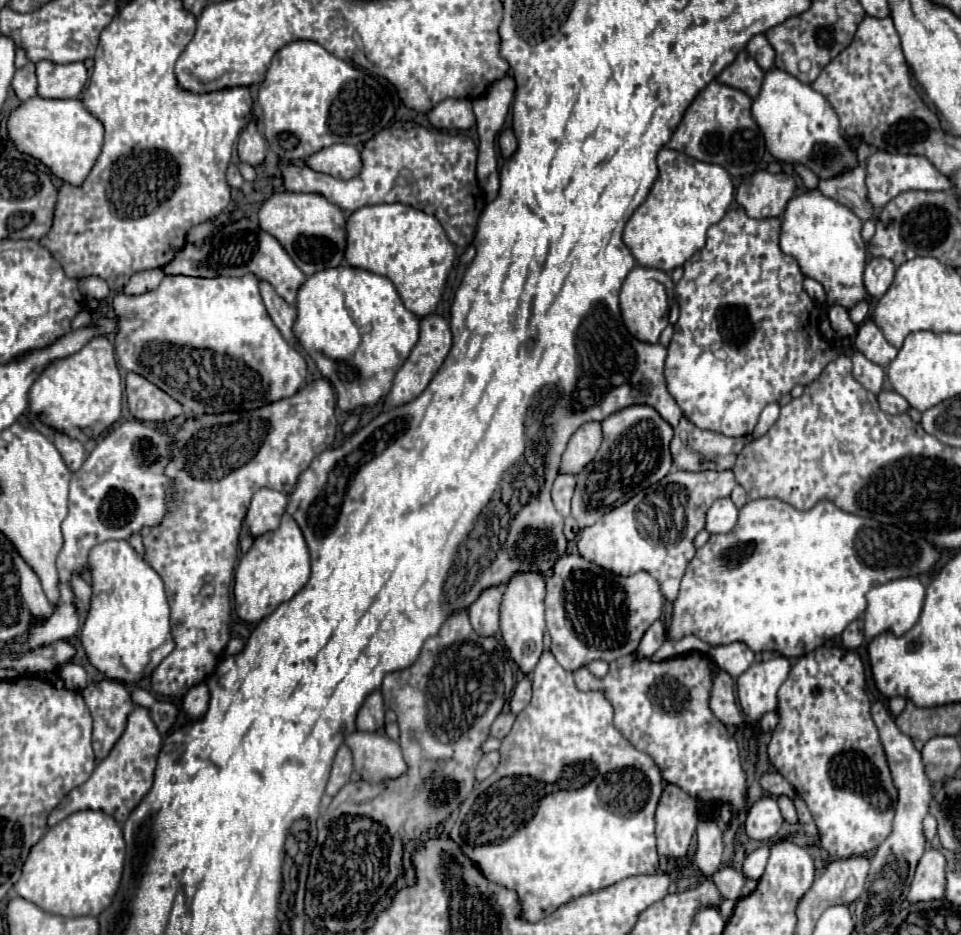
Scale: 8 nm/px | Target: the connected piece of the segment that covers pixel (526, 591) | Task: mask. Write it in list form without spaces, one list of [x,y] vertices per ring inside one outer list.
[[[515,574],[505,586],[501,602],[501,638],[509,650],[511,660],[521,668],[523,674],[531,674],[537,660],[543,654],[545,638],[545,580],[541,574]]]

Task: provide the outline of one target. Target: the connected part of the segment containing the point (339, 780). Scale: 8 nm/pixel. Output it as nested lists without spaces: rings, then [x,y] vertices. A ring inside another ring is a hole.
[[[343,744],[339,748],[337,756],[335,756],[335,762],[333,762],[331,778],[329,778],[329,784],[327,784],[327,794],[335,796],[349,782],[351,772],[353,772],[353,756],[351,756],[349,746]]]

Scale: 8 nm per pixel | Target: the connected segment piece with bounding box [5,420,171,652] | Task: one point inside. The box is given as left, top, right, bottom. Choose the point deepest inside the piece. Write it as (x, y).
(121, 487)

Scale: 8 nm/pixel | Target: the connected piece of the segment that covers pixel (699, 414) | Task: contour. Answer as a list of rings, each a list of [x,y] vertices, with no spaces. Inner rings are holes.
[[[743,208],[737,210],[729,210],[725,214],[725,220],[721,220],[721,224],[715,224],[713,228],[709,228],[709,236],[705,242],[705,248],[701,248],[701,252],[695,252],[685,264],[685,274],[677,284],[677,294],[679,294],[679,306],[681,306],[681,314],[679,320],[675,324],[675,334],[673,340],[669,344],[669,354],[665,360],[665,378],[667,378],[667,388],[669,394],[675,398],[677,406],[681,408],[683,416],[687,420],[691,420],[697,428],[703,430],[713,430],[725,436],[751,436],[757,418],[761,414],[761,410],[771,404],[781,400],[781,396],[789,394],[793,390],[793,386],[801,384],[807,386],[813,380],[817,380],[817,376],[825,370],[825,366],[829,362],[833,362],[837,356],[841,356],[841,348],[829,340],[825,340],[819,332],[819,322],[817,322],[817,310],[813,300],[807,296],[807,292],[803,290],[803,274],[799,264],[793,260],[793,256],[787,256],[781,252],[779,248],[779,228],[781,228],[781,220],[779,218],[749,218],[747,212]]]

